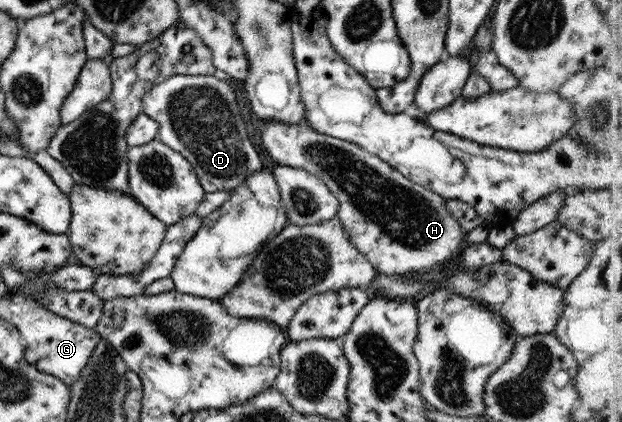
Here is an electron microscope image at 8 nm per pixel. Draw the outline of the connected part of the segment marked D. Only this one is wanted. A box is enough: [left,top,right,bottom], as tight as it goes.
[141,74,262,192]

